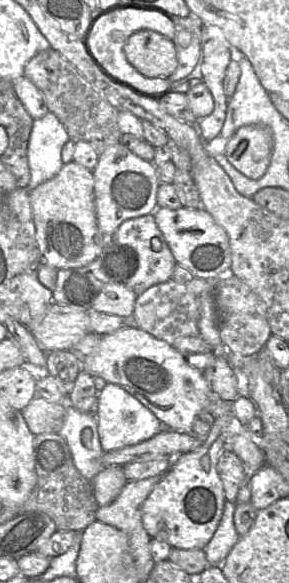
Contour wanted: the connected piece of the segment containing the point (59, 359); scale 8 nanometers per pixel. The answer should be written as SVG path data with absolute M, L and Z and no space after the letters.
M69 350L47 353L46 373L56 379L64 395L69 396L82 369L79 358Z

